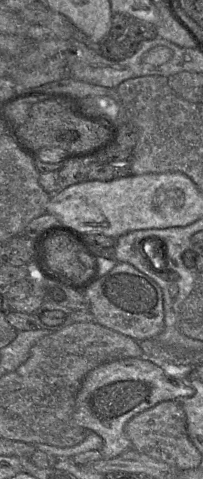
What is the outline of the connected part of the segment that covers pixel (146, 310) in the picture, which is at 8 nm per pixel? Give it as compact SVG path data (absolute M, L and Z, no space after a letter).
M118 262L84 294L95 322L137 342L156 337L165 327L162 289L152 278L129 263Z

